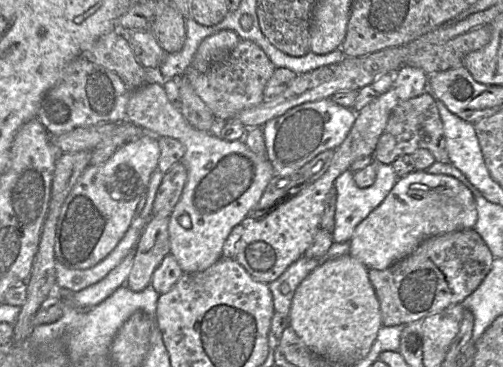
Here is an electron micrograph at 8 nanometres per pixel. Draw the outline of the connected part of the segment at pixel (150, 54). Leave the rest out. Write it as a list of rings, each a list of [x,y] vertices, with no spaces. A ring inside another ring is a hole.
[[[129,29],[123,31],[123,36],[143,67],[159,68],[166,52],[150,32]]]

